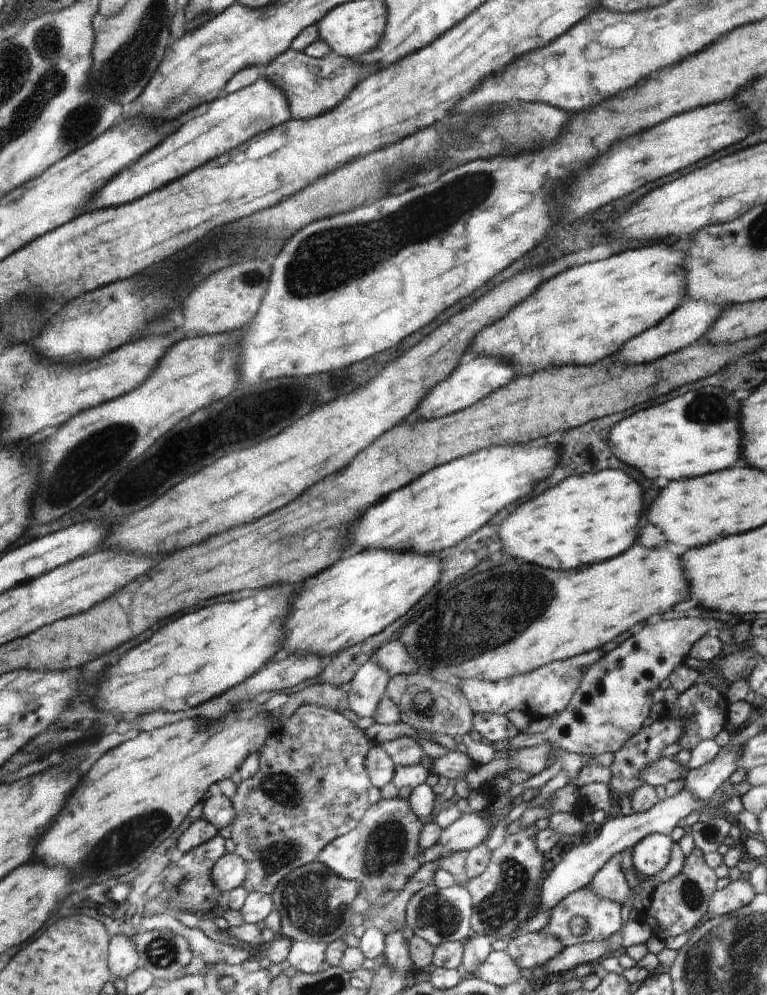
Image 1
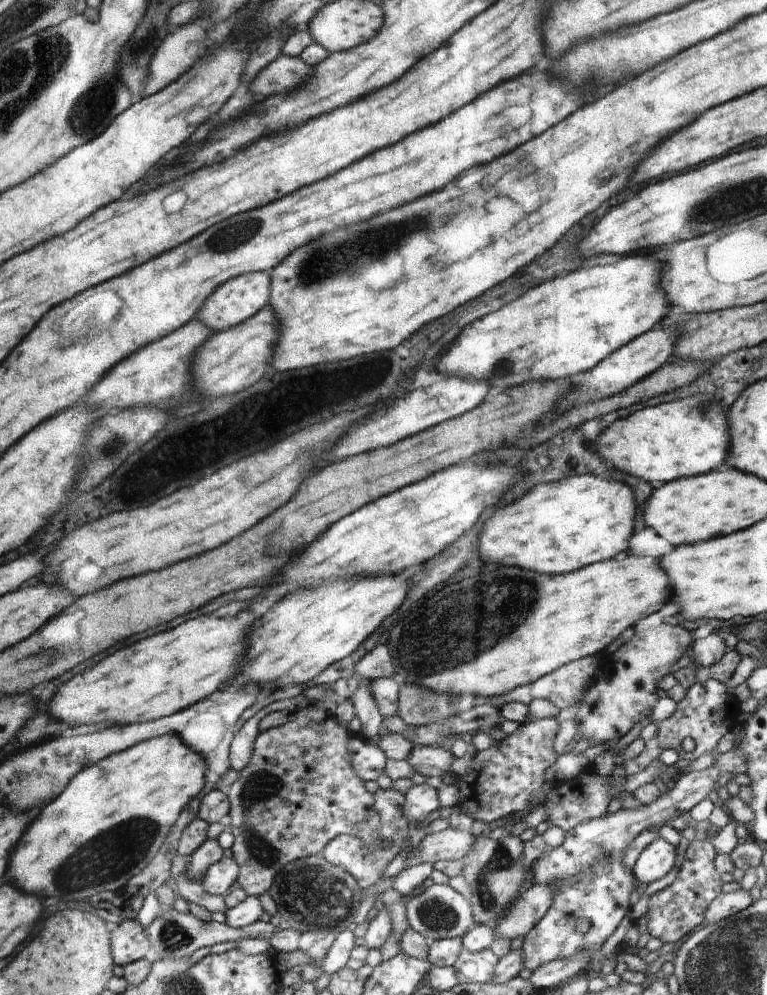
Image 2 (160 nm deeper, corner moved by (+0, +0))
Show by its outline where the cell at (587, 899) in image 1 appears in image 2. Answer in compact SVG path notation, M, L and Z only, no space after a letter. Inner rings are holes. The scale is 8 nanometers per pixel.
M716 766L699 772L684 771L675 778L674 788L661 794L656 802L640 805L634 810L624 808L618 812L607 812L600 818L584 820L565 832L566 838L558 848L548 847L544 850L531 869L529 883L550 883L557 891L550 910L524 938L524 968L534 971L542 964L570 958L578 952L591 955L600 951L630 911L634 874L622 862L626 846L630 846L638 834L651 829L659 830L668 820L688 813L696 804L708 798L713 788L717 787L720 776ZM582 916L590 920L590 930L586 934L576 928L576 922Z

